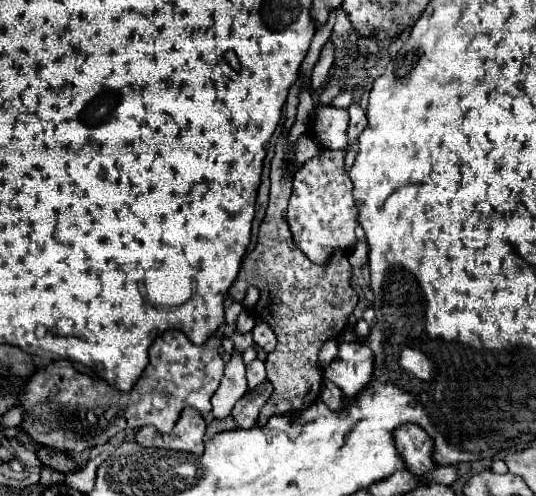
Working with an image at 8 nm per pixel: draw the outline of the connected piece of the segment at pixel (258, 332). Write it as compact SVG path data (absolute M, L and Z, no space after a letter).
M258 323L258 325L252 329L252 337L254 337L254 343L256 343L256 347L264 349L266 353L274 351L274 347L276 347L276 335L272 333L272 329L270 329L268 325L264 325L264 323Z

